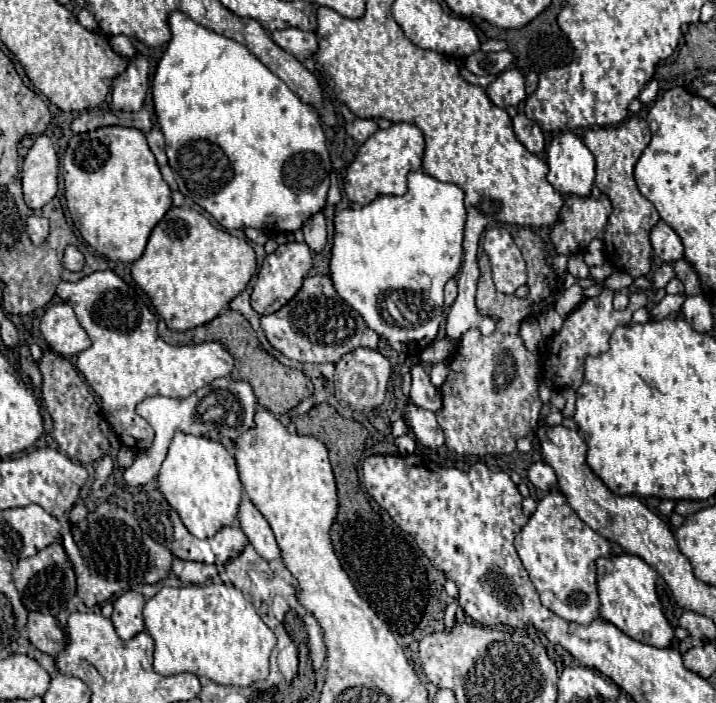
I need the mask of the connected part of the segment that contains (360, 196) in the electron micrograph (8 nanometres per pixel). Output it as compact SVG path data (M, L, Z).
M391 124L387 130L377 130L359 150L345 174L345 194L359 206L373 202L379 196L403 196L407 192L407 174L421 170L425 152L423 132L415 124Z

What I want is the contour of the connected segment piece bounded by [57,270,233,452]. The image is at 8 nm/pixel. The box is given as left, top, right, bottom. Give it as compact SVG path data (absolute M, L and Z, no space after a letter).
M93 272L79 282L61 282L57 296L75 310L81 328L87 332L91 346L77 358L89 386L101 398L101 410L121 444L133 452L143 452L153 444L153 428L137 414L137 406L151 396L187 398L197 388L215 378L229 376L233 356L221 342L203 342L193 346L171 346L157 334L157 316L135 292L113 272Z

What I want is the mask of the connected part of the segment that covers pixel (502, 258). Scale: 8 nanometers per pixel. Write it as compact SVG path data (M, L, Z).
M501 226L489 228L485 232L483 250L491 260L493 282L499 292L513 294L519 286L527 284L525 260L507 230Z

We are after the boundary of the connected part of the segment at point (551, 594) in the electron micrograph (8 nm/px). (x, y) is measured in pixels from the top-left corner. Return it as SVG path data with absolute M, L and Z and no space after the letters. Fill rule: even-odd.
M561 492L547 494L523 530L515 536L517 554L535 584L541 604L563 620L589 626L599 618L597 592L597 558L613 556L611 542L599 532L591 530L567 504Z

